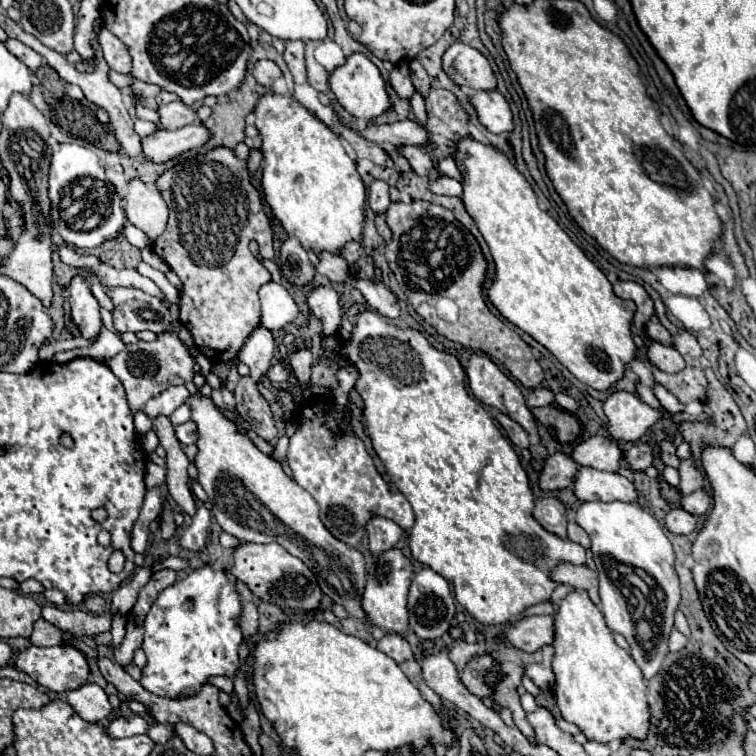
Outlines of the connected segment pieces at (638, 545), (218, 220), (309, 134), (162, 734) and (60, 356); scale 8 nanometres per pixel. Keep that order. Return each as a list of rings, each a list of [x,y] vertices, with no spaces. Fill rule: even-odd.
[[[582,502],[576,510],[576,524],[584,528],[592,540],[592,554],[600,578],[602,614],[606,618],[606,624],[612,632],[618,632],[628,640],[634,662],[640,666],[642,676],[650,680],[652,676],[656,676],[664,656],[668,654],[668,632],[672,630],[674,610],[680,602],[680,586],[678,574],[674,570],[672,544],[668,542],[656,518],[650,512],[646,512],[638,502]],[[632,568],[648,572],[664,592],[664,608],[658,612],[658,616],[654,612],[638,610],[638,596],[634,596],[634,592],[628,590],[628,586],[634,584],[626,578],[628,570]]]
[[[214,148],[206,154],[198,154],[198,158],[178,162],[156,180],[156,186],[168,204],[170,218],[166,232],[156,240],[154,252],[182,282],[178,302],[180,322],[190,330],[196,348],[212,364],[234,360],[246,338],[260,324],[258,290],[270,282],[270,272],[248,250],[250,240],[272,242],[270,220],[262,210],[260,192],[250,184],[246,162],[238,160],[230,148]]]
[[[266,92],[254,110],[256,128],[262,138],[262,190],[264,198],[272,208],[272,214],[280,220],[284,230],[300,240],[300,244],[308,250],[334,252],[350,240],[362,240],[362,224],[364,224],[364,200],[366,188],[356,172],[354,160],[346,154],[338,134],[334,134],[324,122],[320,122],[308,108],[304,108],[292,96],[282,96],[274,92]]]
[[[144,716],[149,723],[148,736],[156,742],[156,744],[162,744],[166,742],[170,736],[172,736],[172,728],[170,726],[164,726],[164,724],[151,724],[150,716]]]
[[[102,328],[102,334],[99,335],[94,345],[88,348],[80,347],[57,353],[54,355],[54,360],[58,363],[66,363],[77,357],[90,357],[94,358],[94,360],[102,360],[102,358],[112,358],[122,348],[124,348],[124,342],[114,332],[110,332],[108,328]]]

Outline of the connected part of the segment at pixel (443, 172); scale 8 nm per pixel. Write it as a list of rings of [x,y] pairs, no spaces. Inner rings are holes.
[[[450,156],[444,158],[442,164],[438,164],[438,174],[440,174],[440,176],[450,176],[450,178],[454,178],[454,180],[460,178],[460,170],[456,168],[456,164],[454,164],[454,160],[452,160]]]

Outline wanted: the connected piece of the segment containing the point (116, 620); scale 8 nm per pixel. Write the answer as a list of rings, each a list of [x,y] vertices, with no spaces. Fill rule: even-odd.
[[[116,612],[114,616],[112,616],[112,643],[114,647],[118,647],[120,642],[122,642],[122,638],[124,638],[124,616],[120,614],[120,612]]]

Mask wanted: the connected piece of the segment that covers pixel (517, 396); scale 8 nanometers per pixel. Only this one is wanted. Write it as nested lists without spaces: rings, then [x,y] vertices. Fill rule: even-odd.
[[[472,354],[468,360],[466,376],[472,394],[480,402],[498,408],[536,438],[536,422],[524,402],[522,392],[488,356]]]

